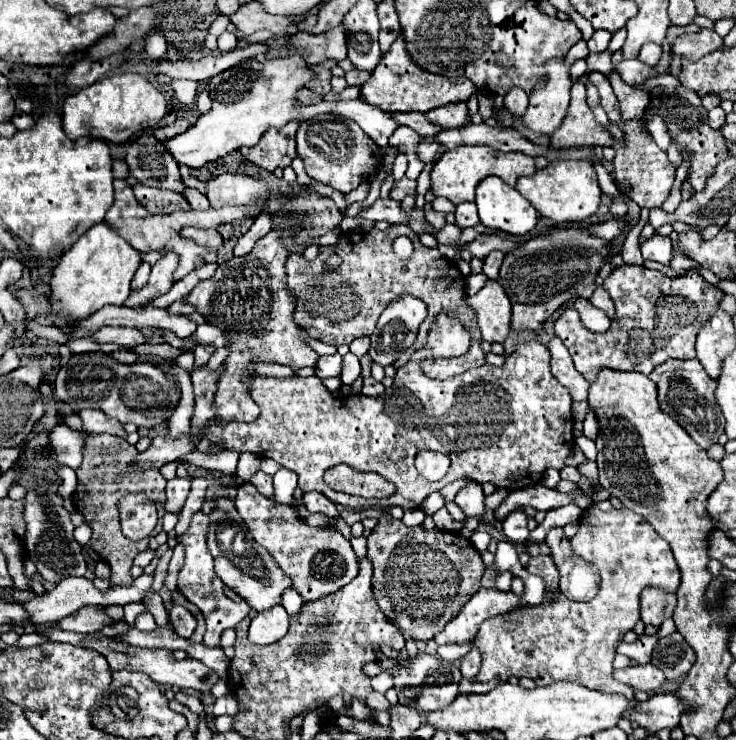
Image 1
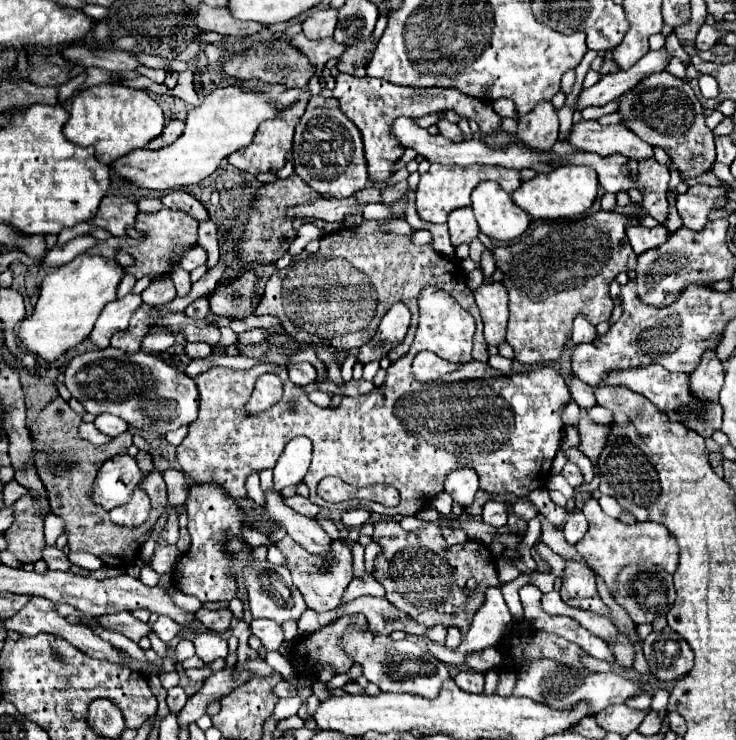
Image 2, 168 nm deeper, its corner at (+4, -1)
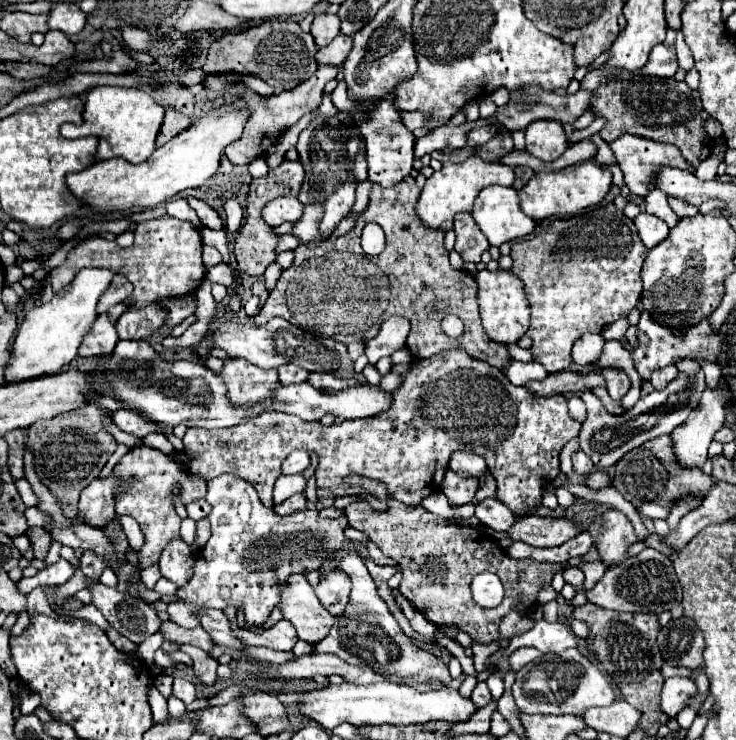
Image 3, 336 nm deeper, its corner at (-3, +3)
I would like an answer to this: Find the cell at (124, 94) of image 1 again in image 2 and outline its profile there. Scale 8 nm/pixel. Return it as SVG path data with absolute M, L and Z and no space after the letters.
M101 84L79 92L71 104L71 116L63 128L63 134L75 144L93 146L97 160L111 164L131 150L145 148L163 132L163 126L163 110L145 90L133 90L119 84Z

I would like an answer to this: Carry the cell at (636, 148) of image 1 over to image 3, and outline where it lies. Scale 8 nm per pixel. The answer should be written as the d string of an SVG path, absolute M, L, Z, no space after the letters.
M670 200L668 202L670 204L670 208L680 216L680 218L684 218L684 216L694 216L694 214L698 214L698 208L696 206L690 206L690 204L686 204L686 202L682 202L682 200Z

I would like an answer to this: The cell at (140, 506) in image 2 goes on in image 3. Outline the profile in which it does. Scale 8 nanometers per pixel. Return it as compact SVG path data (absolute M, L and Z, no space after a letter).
M144 444L132 448L126 456L122 456L122 460L116 464L114 472L122 478L132 478L130 486L120 488L116 492L116 514L132 516L140 524L145 538L144 545L137 551L140 568L152 566L158 562L158 558L172 537L174 539L180 536L182 519L176 514L174 502L172 502L174 486L180 484L180 488L188 488L188 502L194 502L194 500L200 500L206 496L206 482L198 476L192 476L184 468L180 470L174 464L174 460L170 456L166 456L164 452L144 446Z

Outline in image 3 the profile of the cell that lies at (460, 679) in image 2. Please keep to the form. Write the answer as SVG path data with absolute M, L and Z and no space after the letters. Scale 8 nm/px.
M478 682L476 684L476 688L474 688L474 692L472 692L472 702L478 706L478 708L482 708L482 706L486 706L488 702L490 702L490 690L488 690L488 686L486 686L486 682Z

